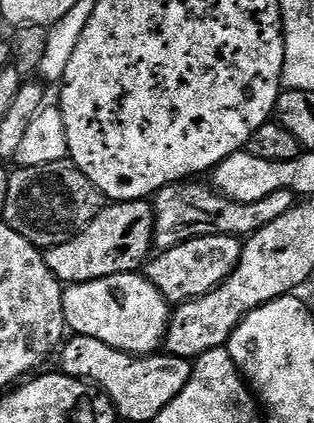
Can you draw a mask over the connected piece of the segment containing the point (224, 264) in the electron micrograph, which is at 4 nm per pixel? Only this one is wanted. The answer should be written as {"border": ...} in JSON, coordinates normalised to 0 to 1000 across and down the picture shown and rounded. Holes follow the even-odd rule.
{"border":[[[672,551],[545,579],[462,622],[459,655],[545,719],[608,714],[675,690],[742,643],[771,603],[774,570],[726,553]],[[545,589],[545,591],[541,591]],[[503,600],[503,603],[500,603]]]}

